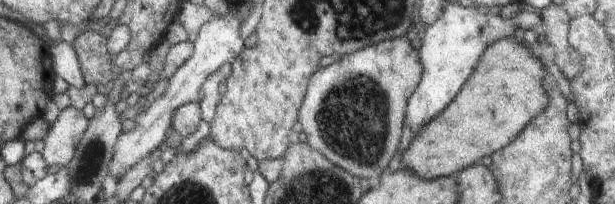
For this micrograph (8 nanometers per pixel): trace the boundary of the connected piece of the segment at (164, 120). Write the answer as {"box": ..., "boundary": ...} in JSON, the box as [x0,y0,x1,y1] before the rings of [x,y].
{"box":[110,16,244,182],"boundary":[[[218,16],[204,23],[198,30],[194,40],[194,52],[192,56],[169,78],[166,90],[151,102],[148,108],[138,114],[134,119],[134,130],[121,132],[115,144],[115,153],[110,166],[110,177],[118,182],[134,164],[138,164],[144,156],[157,155],[159,147],[169,137],[172,130],[172,117],[176,108],[189,102],[200,104],[202,100],[202,86],[208,76],[216,72],[225,62],[231,62],[239,52],[244,50],[244,39],[240,34],[240,18],[236,16]]]}

